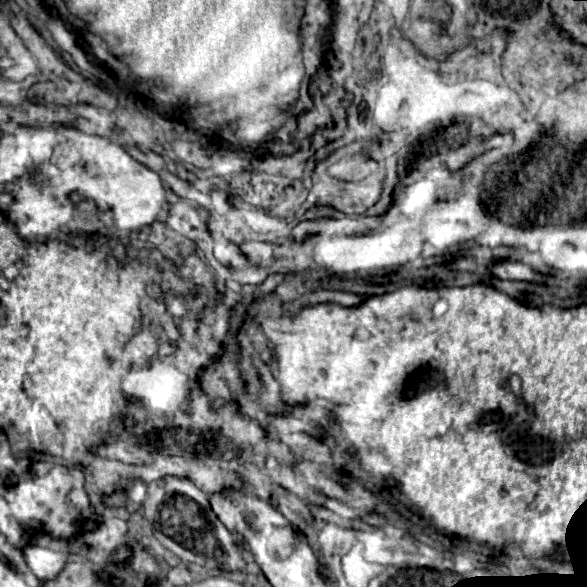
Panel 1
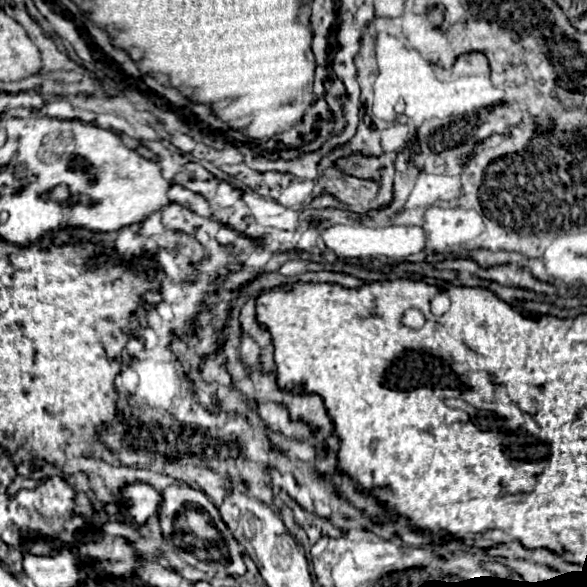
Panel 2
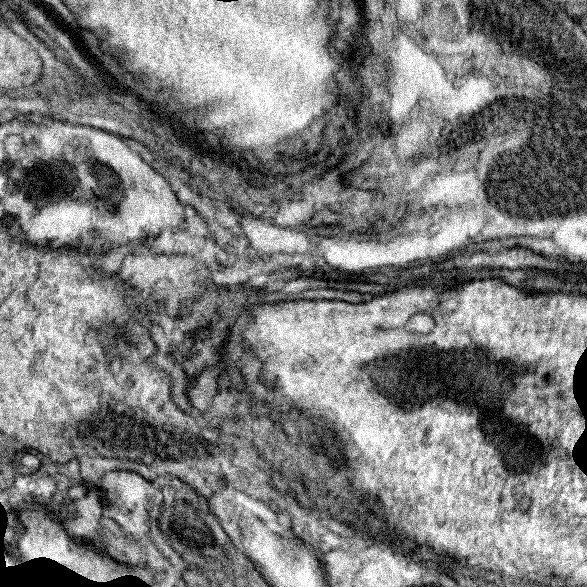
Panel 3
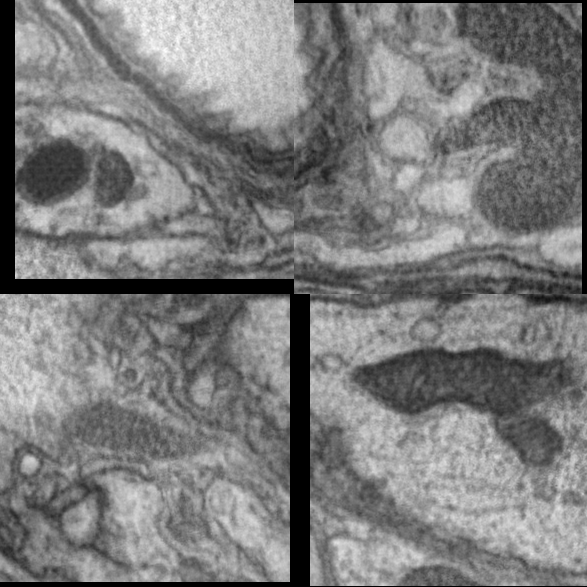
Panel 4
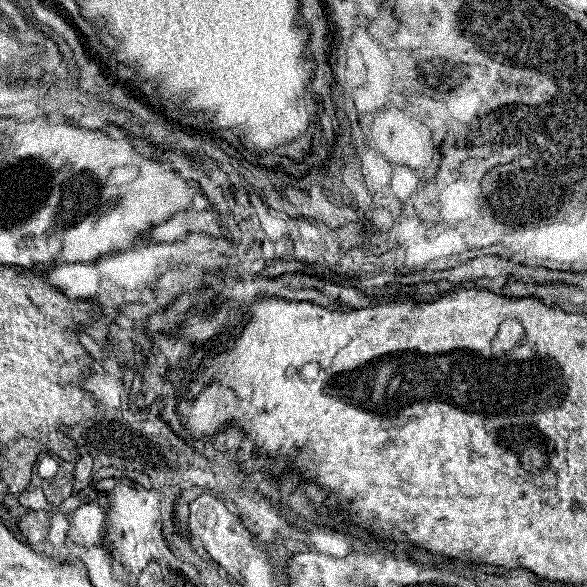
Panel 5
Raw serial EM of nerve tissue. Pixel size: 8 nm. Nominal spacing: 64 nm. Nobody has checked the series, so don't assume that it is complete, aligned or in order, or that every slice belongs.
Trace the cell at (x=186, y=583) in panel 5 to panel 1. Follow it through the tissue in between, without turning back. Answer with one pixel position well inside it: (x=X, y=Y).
(x=137, y=492)

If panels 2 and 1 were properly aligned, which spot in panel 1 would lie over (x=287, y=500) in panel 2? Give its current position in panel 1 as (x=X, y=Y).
(x=287, y=495)

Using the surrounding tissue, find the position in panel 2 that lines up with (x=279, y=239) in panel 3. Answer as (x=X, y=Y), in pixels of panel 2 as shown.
(x=281, y=217)

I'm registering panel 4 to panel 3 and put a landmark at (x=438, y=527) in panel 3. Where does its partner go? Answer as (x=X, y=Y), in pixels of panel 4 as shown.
(x=451, y=509)

